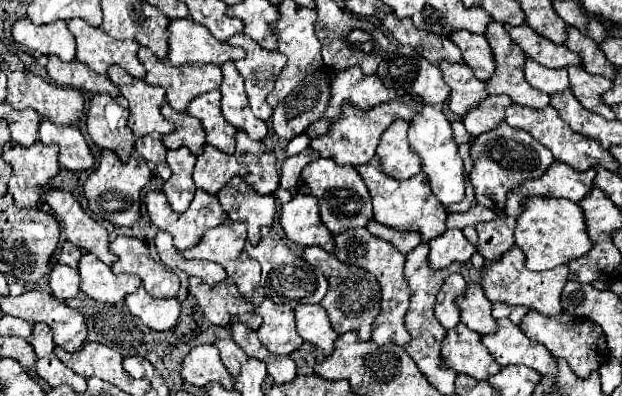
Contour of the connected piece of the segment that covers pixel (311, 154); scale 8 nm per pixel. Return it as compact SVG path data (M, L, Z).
M305 148L301 154L297 156L289 156L285 162L283 162L283 168L281 168L281 188L285 190L295 190L297 188L297 180L299 180L299 174L301 170L319 160L321 156L313 150L313 148Z

